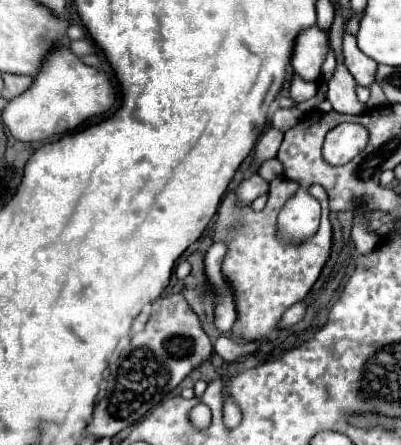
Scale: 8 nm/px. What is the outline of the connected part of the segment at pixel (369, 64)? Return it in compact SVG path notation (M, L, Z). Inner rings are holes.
M343 29L343 61L359 85L371 85L375 81L377 63L357 47L355 35L347 33L345 29Z

